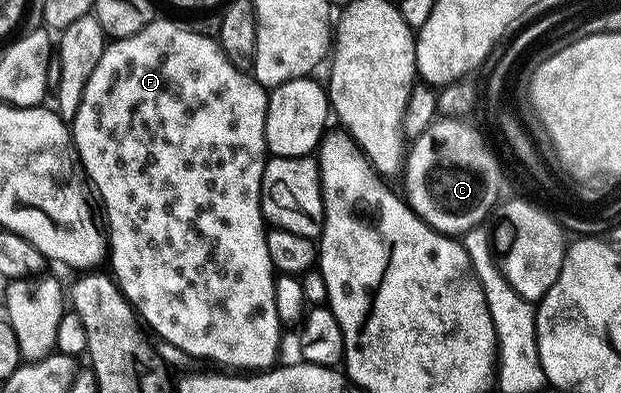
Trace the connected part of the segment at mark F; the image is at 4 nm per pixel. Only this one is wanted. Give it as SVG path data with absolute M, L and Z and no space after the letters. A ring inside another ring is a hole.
M154 19L143 31L139 31L130 37L119 37L110 40L103 51L103 59L99 59L99 64L95 71L91 71L91 79L87 79L87 87L83 87L83 99L79 103L76 115L71 118L71 132L73 135L73 146L77 149L77 157L81 161L82 170L92 188L101 196L101 201L105 204L105 217L109 220L107 225L107 261L113 264L111 270L115 282L134 310L139 314L140 320L144 322L150 330L154 329L163 340L169 345L174 345L177 349L182 349L185 353L190 353L193 357L203 357L209 361L215 361L219 365L231 365L235 371L264 371L272 369L278 364L277 352L281 349L281 329L283 322L279 319L279 311L275 311L275 270L271 263L271 255L267 251L267 222L261 213L261 187L259 182L263 179L264 167L267 160L267 150L265 148L265 124L267 123L267 103L269 93L265 86L256 81L248 72L235 67L218 45L218 42L208 37L205 33L196 33L193 29L184 29L177 21L161 21Z

